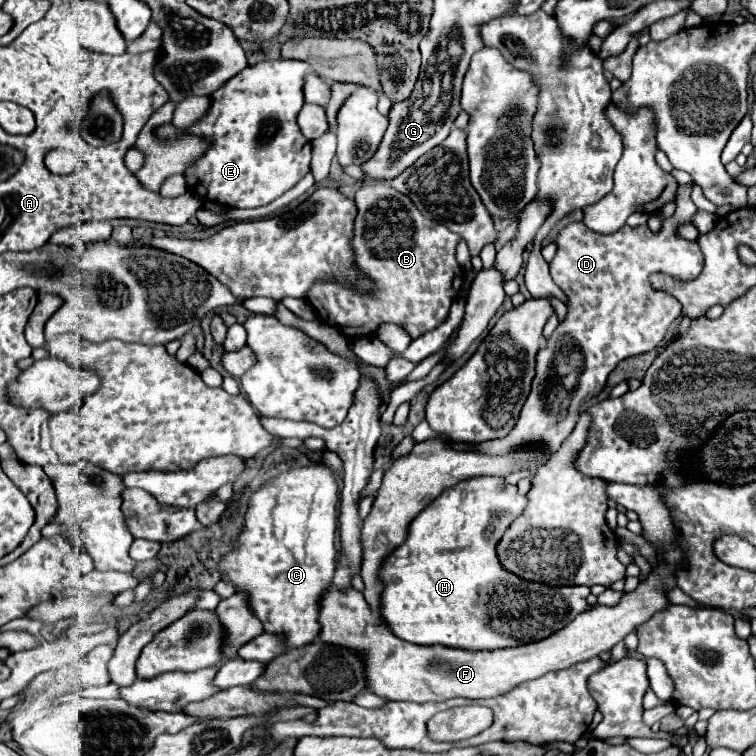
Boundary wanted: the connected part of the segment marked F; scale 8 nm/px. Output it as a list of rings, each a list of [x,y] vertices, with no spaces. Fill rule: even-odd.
[[[669,473],[663,483],[655,487],[643,487],[643,489],[631,485],[619,485],[619,483],[605,483],[607,485],[605,493],[609,499],[621,503],[625,509],[633,509],[639,515],[645,539],[655,549],[661,549],[659,559],[665,559],[665,563],[659,561],[657,567],[647,577],[647,581],[639,583],[639,589],[635,593],[629,595],[625,593],[615,607],[595,605],[591,611],[579,613],[565,629],[553,633],[543,641],[511,647],[511,649],[495,649],[495,651],[463,651],[463,649],[449,649],[441,645],[433,645],[433,647],[413,645],[389,633],[389,627],[381,623],[377,613],[367,605],[365,597],[359,591],[349,589],[341,593],[335,587],[331,587],[321,601],[323,629],[319,639],[325,641],[327,645],[347,647],[361,657],[365,665],[365,677],[367,677],[365,691],[375,693],[385,701],[413,701],[413,703],[447,701],[451,697],[469,697],[469,699],[497,697],[521,685],[523,681],[539,679],[549,671],[567,669],[579,661],[597,657],[599,653],[609,651],[615,643],[623,641],[627,633],[635,631],[639,625],[649,621],[649,617],[655,611],[661,611],[669,605],[665,591],[675,585],[673,569],[683,557],[681,551],[673,547],[675,527],[671,523],[671,515],[661,497],[663,495],[661,489],[667,485],[677,485],[679,481],[681,477],[677,477],[677,473]]]

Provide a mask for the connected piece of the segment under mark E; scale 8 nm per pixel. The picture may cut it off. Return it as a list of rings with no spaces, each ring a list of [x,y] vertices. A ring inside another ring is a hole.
[[[283,57],[275,61],[249,65],[241,73],[237,73],[237,77],[231,77],[231,81],[217,89],[217,93],[213,93],[209,113],[201,117],[201,121],[197,121],[193,127],[179,129],[173,123],[169,123],[155,129],[155,135],[159,139],[195,135],[207,141],[207,151],[185,173],[189,191],[197,193],[203,201],[217,201],[223,207],[249,209],[275,201],[309,173],[311,143],[301,135],[297,127],[297,113],[303,107],[303,77],[307,71],[307,63]]]

